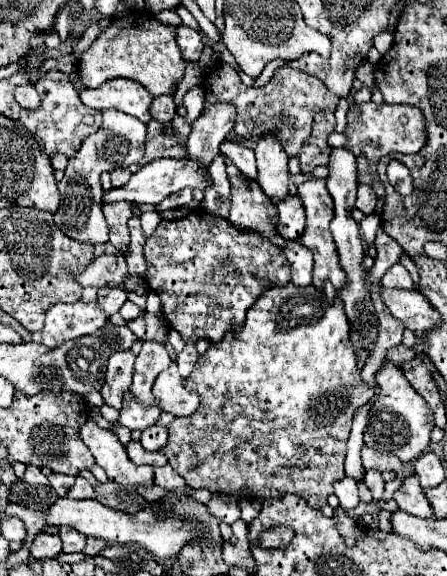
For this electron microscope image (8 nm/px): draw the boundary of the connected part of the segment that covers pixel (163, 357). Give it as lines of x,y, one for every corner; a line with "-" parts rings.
155,341
143,343
143,349
141,349
135,369
133,369
133,383
131,383
131,391
141,403
155,405
155,399
151,393
153,381
169,365
171,365
171,359
161,343
155,343

